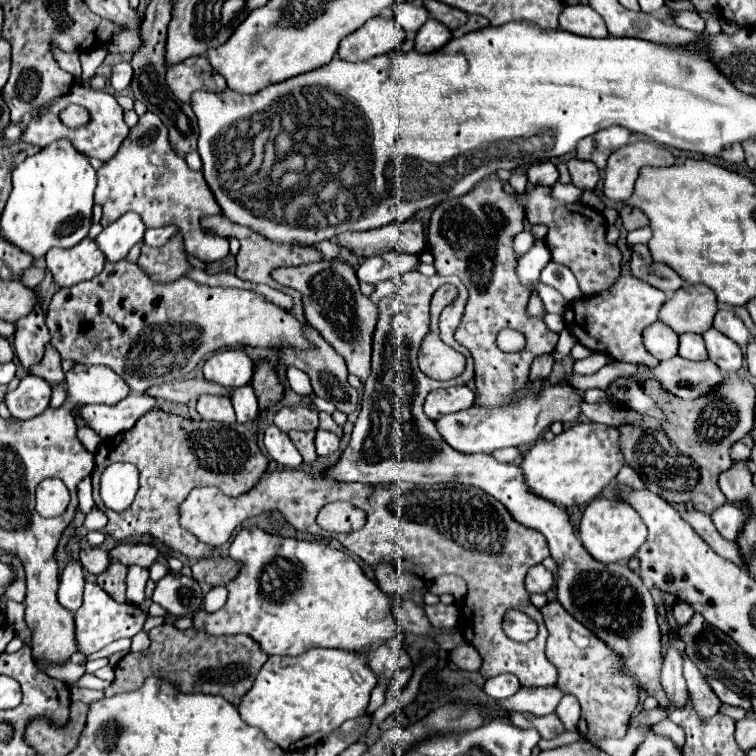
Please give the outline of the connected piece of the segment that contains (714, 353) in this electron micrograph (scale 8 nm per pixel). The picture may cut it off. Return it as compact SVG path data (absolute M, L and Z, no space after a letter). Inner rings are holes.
M709 328L703 334L703 340L707 344L709 360L715 362L725 374L735 374L741 370L743 350L733 340L729 340L725 334L721 334L715 328Z

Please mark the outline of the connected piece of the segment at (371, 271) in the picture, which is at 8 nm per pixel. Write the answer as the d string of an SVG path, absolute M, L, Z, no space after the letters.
M385 252L373 258L365 258L365 262L357 268L357 276L361 282L377 284L383 280L397 278L403 272L415 270L419 264L419 258L413 254L401 254L401 252Z

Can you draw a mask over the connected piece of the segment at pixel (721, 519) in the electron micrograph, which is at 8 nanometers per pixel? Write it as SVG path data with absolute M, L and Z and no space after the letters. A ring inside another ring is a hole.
M725 502L721 504L721 508L713 510L711 520L715 524L715 528L719 530L719 534L723 534L727 540L735 540L741 532L741 528L745 526L745 522L749 520L751 510L745 502Z

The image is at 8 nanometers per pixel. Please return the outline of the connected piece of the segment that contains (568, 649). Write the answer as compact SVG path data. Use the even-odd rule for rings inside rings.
M557 600L547 602L541 608L541 614L549 630L545 654L559 672L555 686L565 694L573 694L581 704L581 720L577 724L579 732L589 736L599 732L599 728L615 728L615 738L623 738L625 726L637 710L641 692L641 688L633 684L635 678L625 676L625 662L621 656L617 656L617 652L603 644L603 640L597 640L597 636L593 636L593 632L589 632L579 620L569 616L569 612L565 612Z

